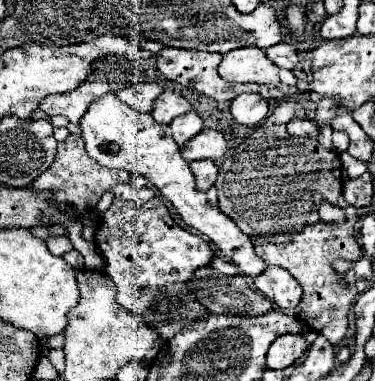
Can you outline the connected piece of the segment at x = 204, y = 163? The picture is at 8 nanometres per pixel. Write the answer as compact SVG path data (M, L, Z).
M196 160L190 162L190 168L196 176L196 188L198 190L208 190L210 186L214 186L216 176L218 176L218 166L212 160Z

